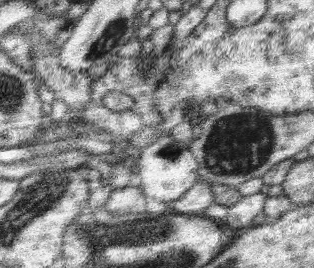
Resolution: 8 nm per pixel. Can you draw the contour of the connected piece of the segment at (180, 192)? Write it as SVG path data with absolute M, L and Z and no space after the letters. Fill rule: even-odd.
M172 137L159 139L142 150L138 163L135 164L139 166L137 173L141 177L139 187L145 194L146 208L144 211L152 216L161 215L172 208L173 201L183 197L189 188L199 180L198 163L195 156L187 148L172 149L171 145L175 142Z

